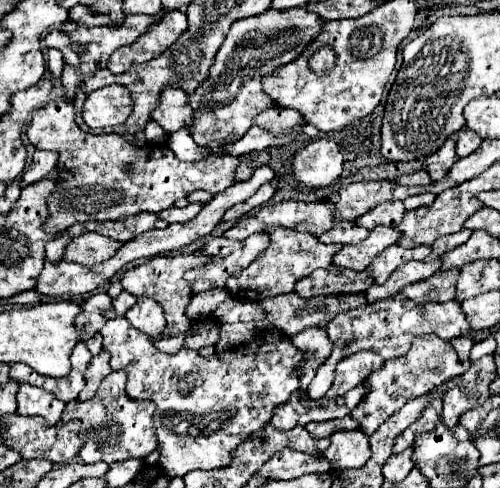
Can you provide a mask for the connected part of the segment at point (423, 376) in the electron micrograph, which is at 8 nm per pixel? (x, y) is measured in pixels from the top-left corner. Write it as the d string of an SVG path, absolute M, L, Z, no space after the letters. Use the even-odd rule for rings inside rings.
M428 334L428 338L414 338L408 354L404 358L386 360L380 370L372 370L368 378L364 378L362 386L368 386L368 394L362 398L362 402L352 410L352 418L358 420L364 434L370 436L386 418L390 418L394 412L398 412L408 400L426 394L428 390L440 386L442 382L448 382L450 378L464 374L468 370L468 362L458 362L456 350L448 340L436 338L434 334Z

